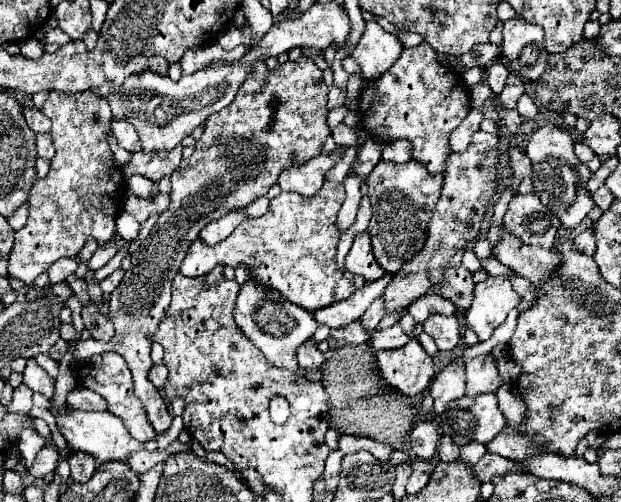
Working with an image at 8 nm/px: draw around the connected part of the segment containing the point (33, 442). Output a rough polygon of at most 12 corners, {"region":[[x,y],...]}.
{"region":[[22,431],[18,449],[26,469],[46,445],[36,431]]}

